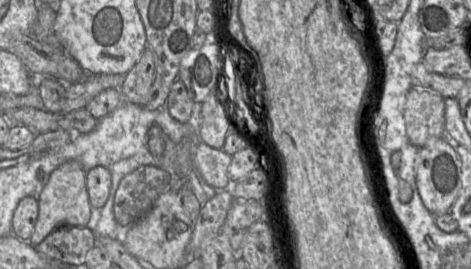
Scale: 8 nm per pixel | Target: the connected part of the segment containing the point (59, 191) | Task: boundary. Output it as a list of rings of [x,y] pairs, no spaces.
[[[69,160],[58,166],[38,196],[39,213],[34,231],[29,240],[32,246],[39,245],[50,233],[60,227],[86,227],[91,218],[92,206],[86,186],[86,170],[77,160]]]

